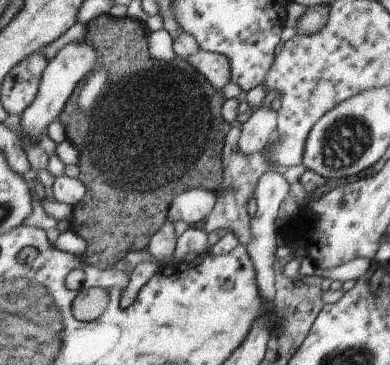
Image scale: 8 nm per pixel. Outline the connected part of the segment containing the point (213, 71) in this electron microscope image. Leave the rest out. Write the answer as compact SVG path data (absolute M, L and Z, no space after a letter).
M200 50L186 61L204 75L217 90L222 91L232 83L230 62L224 54Z

